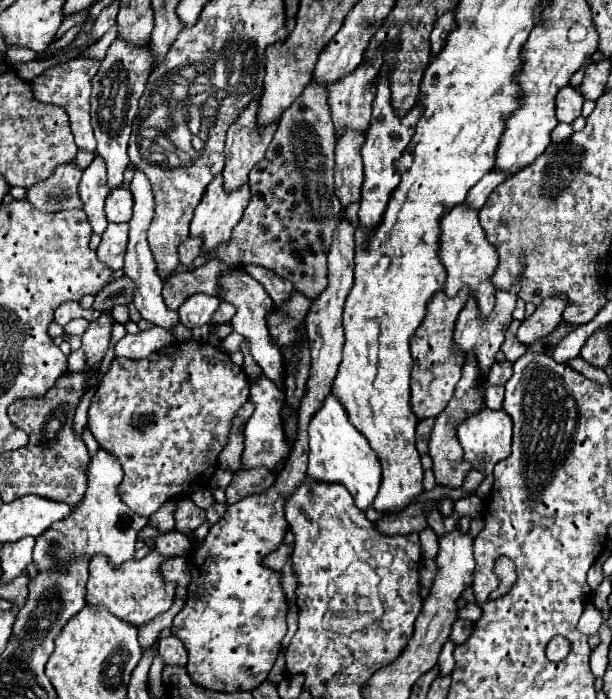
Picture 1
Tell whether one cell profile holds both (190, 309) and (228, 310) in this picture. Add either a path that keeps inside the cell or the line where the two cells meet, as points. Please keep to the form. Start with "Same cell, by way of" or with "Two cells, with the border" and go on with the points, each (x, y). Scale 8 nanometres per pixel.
Two cells, with the border (211, 323), (211, 318), (213, 317), (213, 314), (217, 311), (220, 301)

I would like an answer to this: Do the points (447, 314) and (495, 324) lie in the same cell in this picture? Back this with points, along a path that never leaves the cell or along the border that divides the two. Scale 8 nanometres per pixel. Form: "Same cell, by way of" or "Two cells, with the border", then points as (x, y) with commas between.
Two cells, with the border (466, 355), (454, 349), (454, 332), (457, 318), (470, 295)

